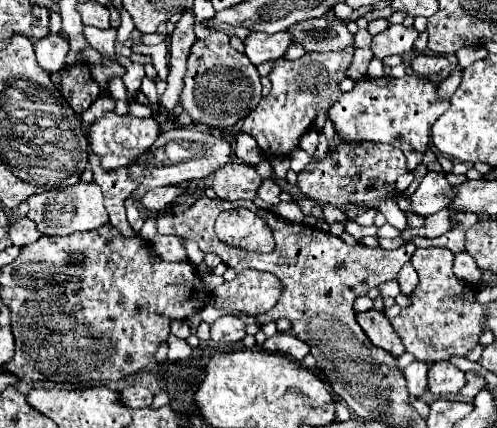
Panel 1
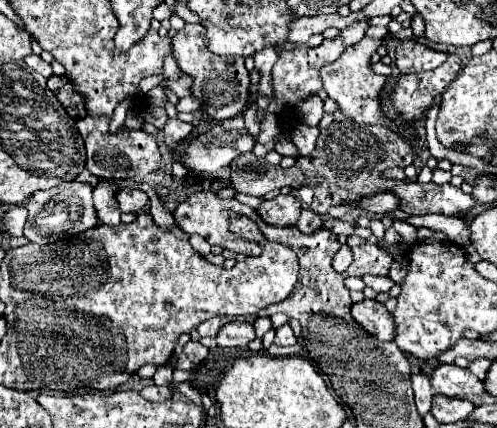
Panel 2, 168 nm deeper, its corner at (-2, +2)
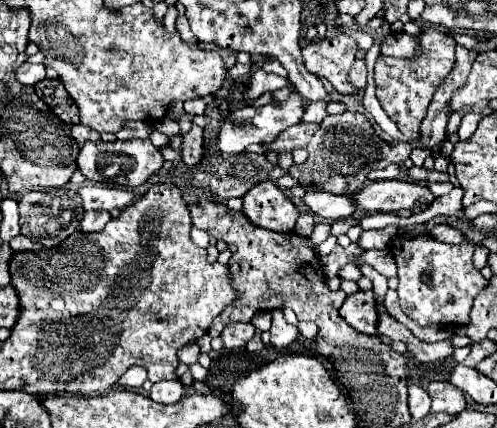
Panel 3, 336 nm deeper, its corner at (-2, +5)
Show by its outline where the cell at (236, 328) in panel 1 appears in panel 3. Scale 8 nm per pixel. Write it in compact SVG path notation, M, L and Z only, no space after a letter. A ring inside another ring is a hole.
M231 322L223 328L221 332L221 340L225 344L225 348L243 348L255 334L255 326L253 324L245 324L245 322Z

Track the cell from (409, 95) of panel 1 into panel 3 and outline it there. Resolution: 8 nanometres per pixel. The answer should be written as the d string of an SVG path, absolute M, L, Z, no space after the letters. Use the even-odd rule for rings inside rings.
M347 34L317 38L303 48L307 70L327 78L333 88L343 96L353 96L357 88L349 80L349 70L359 52L357 42Z

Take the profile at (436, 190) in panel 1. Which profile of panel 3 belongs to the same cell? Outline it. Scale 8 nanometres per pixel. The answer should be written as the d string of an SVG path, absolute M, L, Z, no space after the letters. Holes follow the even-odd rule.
M307 192L303 202L311 208L313 214L325 222L345 220L357 210L357 202L347 194L329 194L329 192Z

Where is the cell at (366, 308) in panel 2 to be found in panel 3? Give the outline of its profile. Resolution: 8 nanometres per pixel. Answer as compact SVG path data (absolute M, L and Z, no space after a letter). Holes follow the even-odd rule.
M357 292L347 296L347 300L343 302L339 314L359 332L363 334L377 334L377 322L379 322L379 314L377 314L377 304L375 304L375 296L373 292Z

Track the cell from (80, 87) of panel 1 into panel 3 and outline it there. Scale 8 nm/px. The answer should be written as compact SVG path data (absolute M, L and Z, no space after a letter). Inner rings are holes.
M43 80L35 86L37 94L43 94L43 100L51 106L51 110L65 122L65 124L77 124L79 122L79 108L63 88L59 80Z

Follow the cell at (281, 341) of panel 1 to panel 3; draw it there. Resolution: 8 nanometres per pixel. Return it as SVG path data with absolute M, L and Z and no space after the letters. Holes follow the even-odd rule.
M273 310L271 314L273 314L273 322L271 322L271 330L269 330L271 332L271 346L285 348L297 338L297 326L287 324L281 310Z

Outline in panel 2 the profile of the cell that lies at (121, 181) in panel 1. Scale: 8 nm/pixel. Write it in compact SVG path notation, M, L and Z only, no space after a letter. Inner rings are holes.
M101 181L93 191L93 203L95 213L99 217L99 223L103 225L119 225L121 223L121 211L115 205L115 185Z

